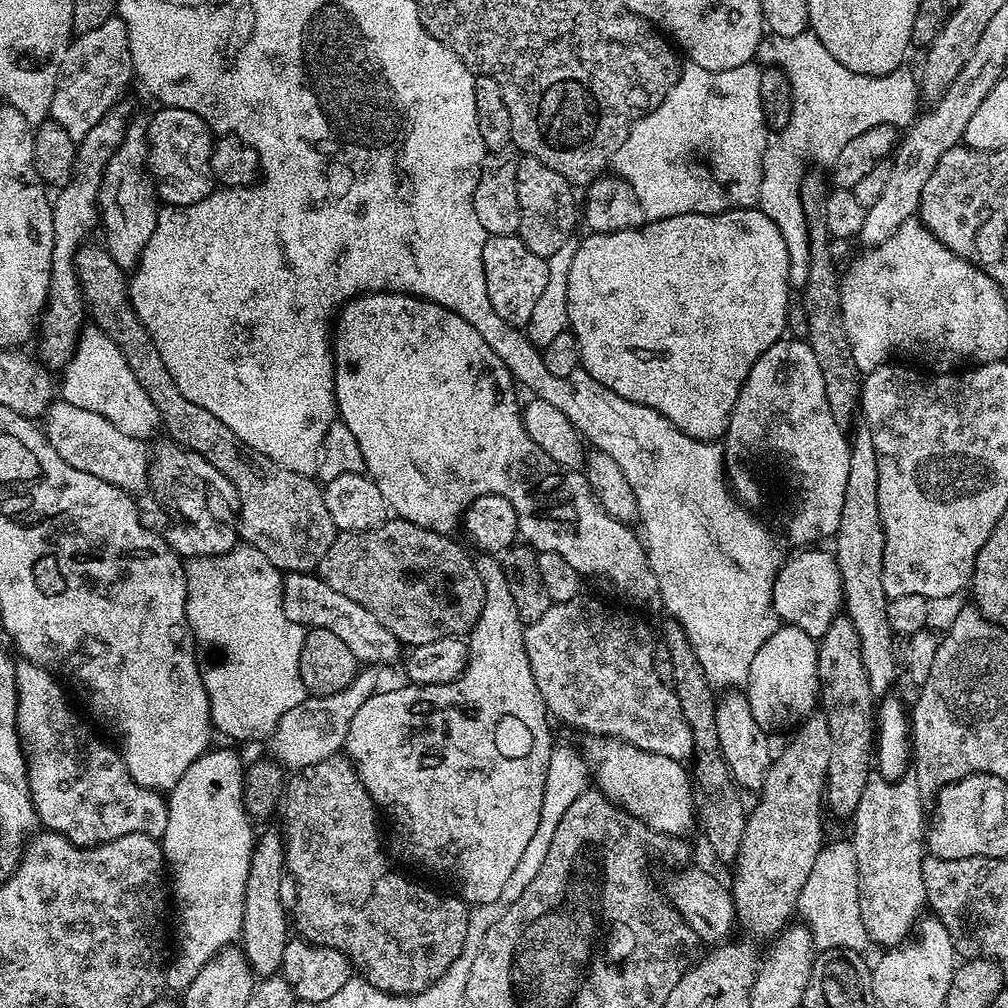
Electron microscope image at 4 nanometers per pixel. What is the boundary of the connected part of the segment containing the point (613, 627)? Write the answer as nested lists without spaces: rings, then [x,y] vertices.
[[[584,599],[551,603],[537,621],[524,629],[523,651],[526,658],[530,658],[530,670],[544,699],[545,709],[562,723],[594,732],[597,737],[624,740],[642,750],[687,761],[687,756],[693,755],[696,740],[673,685],[663,685],[655,674],[652,661],[654,636],[640,632],[639,626],[626,613],[615,612],[600,600]]]

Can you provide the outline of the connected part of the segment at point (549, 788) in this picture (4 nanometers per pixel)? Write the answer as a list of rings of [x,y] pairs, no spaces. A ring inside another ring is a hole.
[[[557,743],[550,754],[550,762],[546,766],[546,786],[544,787],[544,809],[538,822],[538,830],[534,830],[534,838],[530,838],[530,846],[526,846],[526,854],[522,854],[518,866],[514,866],[514,874],[510,874],[510,882],[503,894],[505,901],[516,900],[534,882],[538,870],[542,870],[542,862],[546,862],[546,854],[550,854],[550,842],[554,842],[554,832],[562,822],[562,816],[583,792],[590,788],[590,768],[584,765],[584,760],[568,744]]]

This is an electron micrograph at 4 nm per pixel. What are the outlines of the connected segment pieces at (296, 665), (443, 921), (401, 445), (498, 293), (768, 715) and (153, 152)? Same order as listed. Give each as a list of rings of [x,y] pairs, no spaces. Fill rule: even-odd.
[[[237,543],[235,548],[226,554],[217,556],[193,556],[184,564],[184,577],[186,578],[186,618],[192,627],[192,635],[196,637],[196,651],[200,661],[200,677],[204,683],[204,689],[210,702],[212,711],[212,727],[217,733],[225,732],[232,740],[261,740],[267,741],[276,723],[286,714],[286,710],[294,710],[306,698],[306,689],[300,677],[300,655],[302,654],[302,642],[304,641],[305,629],[301,625],[290,622],[286,618],[284,609],[284,582],[285,577],[280,569],[274,567],[270,558],[262,554],[253,544]]]
[[[337,754],[326,758],[322,762],[314,762],[314,766],[306,766],[305,768],[293,768],[286,780],[286,791],[282,797],[282,816],[288,822],[288,838],[286,837],[287,849],[287,871],[297,880],[299,884],[298,896],[296,898],[296,912],[300,915],[300,928],[303,939],[310,940],[318,946],[337,948],[347,953],[349,959],[357,969],[360,968],[363,977],[376,987],[390,991],[394,994],[411,994],[428,988],[429,985],[435,984],[438,978],[442,978],[442,974],[446,974],[446,970],[457,958],[465,955],[466,948],[464,943],[468,940],[468,912],[469,905],[465,904],[459,896],[455,894],[447,894],[443,896],[440,892],[435,892],[432,888],[423,888],[420,884],[415,884],[412,880],[407,880],[400,872],[395,872],[388,865],[388,860],[384,857],[384,852],[380,849],[380,832],[376,829],[376,811],[378,805],[373,800],[372,795],[364,788],[364,784],[360,780],[360,775],[352,766],[352,761],[343,755]]]
[[[373,292],[347,301],[339,316],[334,324],[336,407],[339,419],[343,420],[346,426],[350,426],[350,434],[358,438],[367,475],[372,477],[378,490],[382,490],[382,498],[386,498],[389,509],[399,519],[409,520],[435,532],[455,533],[456,523],[457,526],[461,523],[468,509],[464,505],[464,500],[460,500],[460,488],[456,488],[456,476],[460,476],[460,472],[456,472],[456,468],[460,468],[460,460],[456,460],[456,456],[460,456],[460,428],[468,428],[468,424],[456,424],[456,420],[480,420],[480,416],[502,416],[504,410],[506,414],[512,414],[519,409],[516,401],[518,388],[512,379],[512,371],[504,365],[502,358],[498,358],[498,354],[494,354],[486,338],[482,338],[482,334],[478,334],[478,330],[474,330],[474,326],[466,322],[466,318],[462,318],[457,312],[451,312],[449,308],[443,308],[433,300],[425,300],[403,292]],[[448,452],[452,452],[452,472],[448,472]]]
[[[519,235],[489,236],[482,246],[482,270],[486,278],[486,294],[498,318],[507,324],[527,325],[530,314],[534,314],[538,297],[542,295],[542,290],[546,290],[547,259],[534,254],[534,250],[530,250]]]
[[[777,627],[774,634],[754,654],[754,662],[748,671],[746,695],[750,710],[754,710],[754,722],[763,732],[775,734],[783,728],[795,729],[802,721],[813,715],[818,704],[820,679],[816,673],[817,641],[801,628]]]
[[[157,107],[148,124],[148,170],[157,197],[165,205],[184,209],[194,202],[202,202],[217,187],[212,174],[214,151],[213,129],[198,114],[181,108]]]

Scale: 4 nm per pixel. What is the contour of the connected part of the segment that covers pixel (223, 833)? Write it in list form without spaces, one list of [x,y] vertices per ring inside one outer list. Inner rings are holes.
[[[209,750],[190,764],[167,795],[166,831],[160,838],[170,881],[170,894],[176,906],[176,946],[178,952],[165,967],[164,983],[169,990],[183,992],[194,982],[206,962],[225,947],[235,943],[242,934],[245,888],[249,876],[255,839],[248,829],[249,819],[243,811],[243,781],[234,769],[224,765],[224,756]]]

